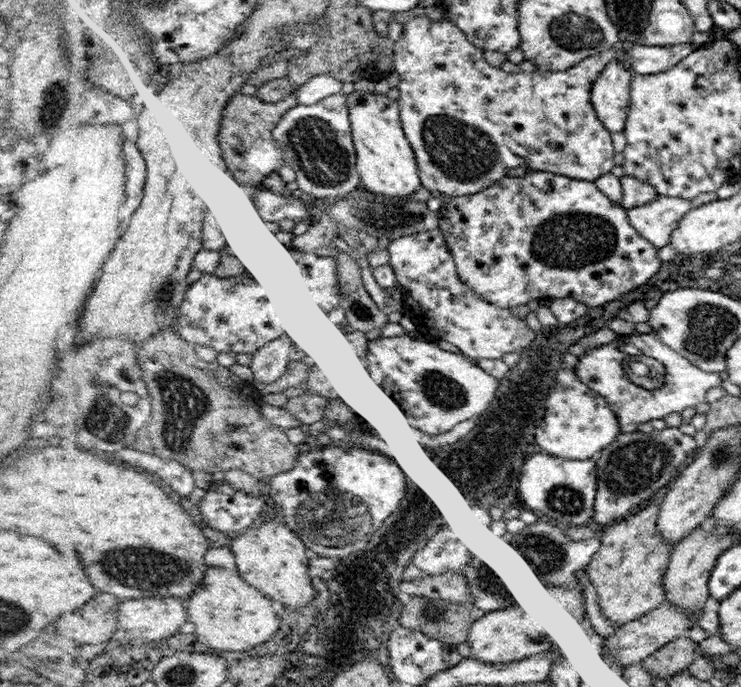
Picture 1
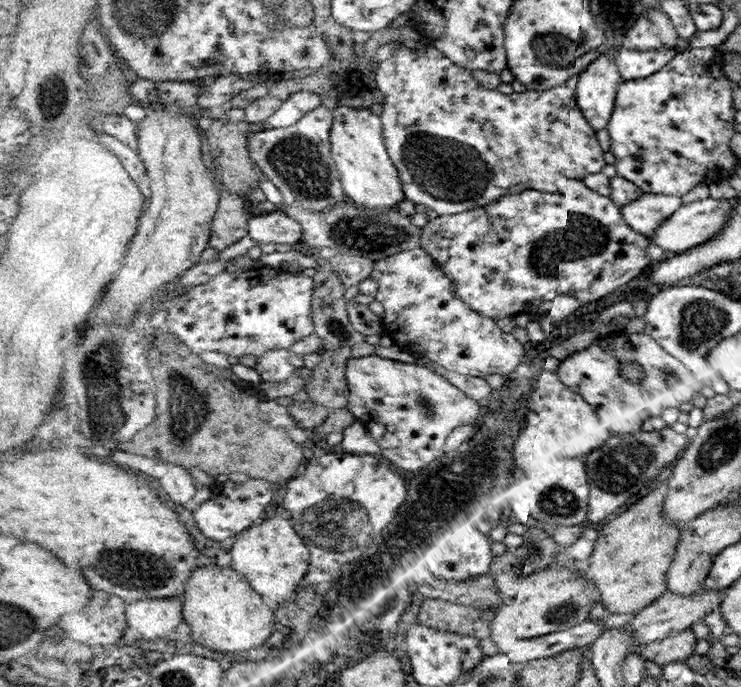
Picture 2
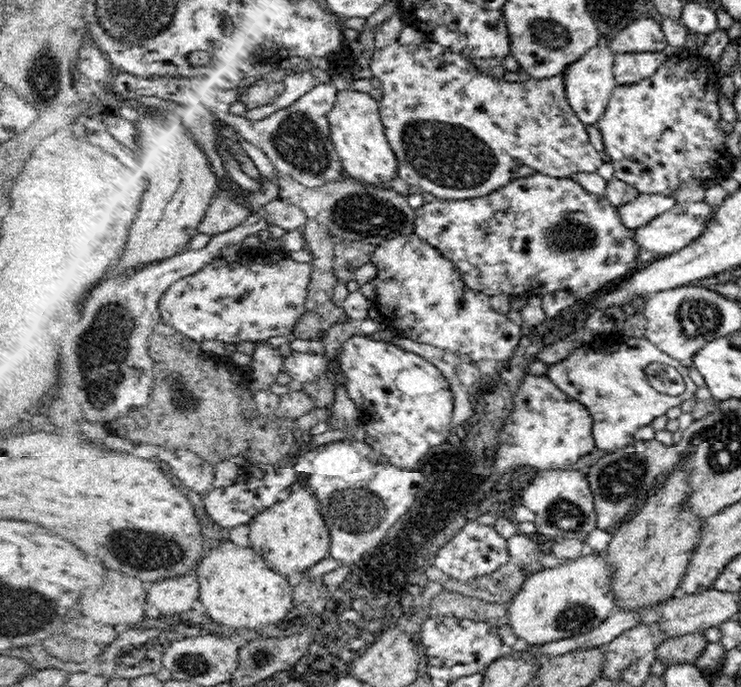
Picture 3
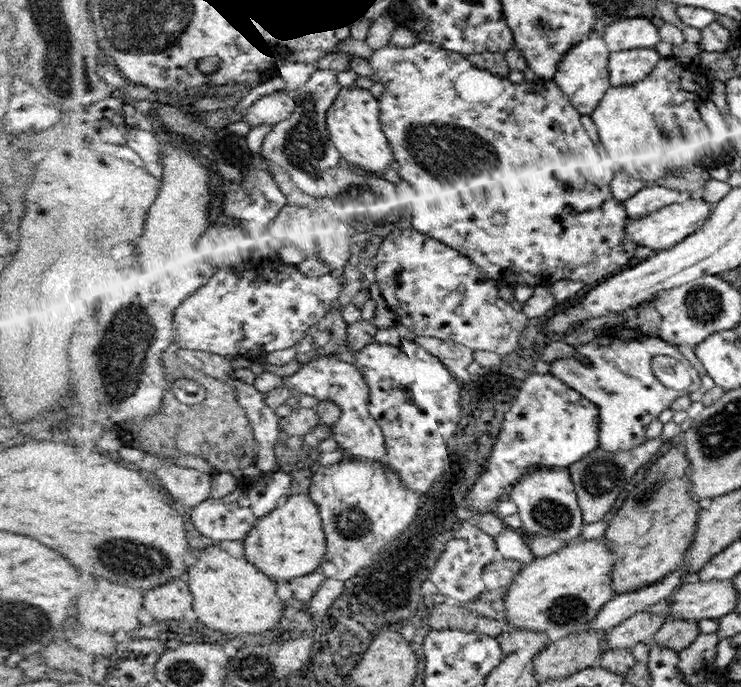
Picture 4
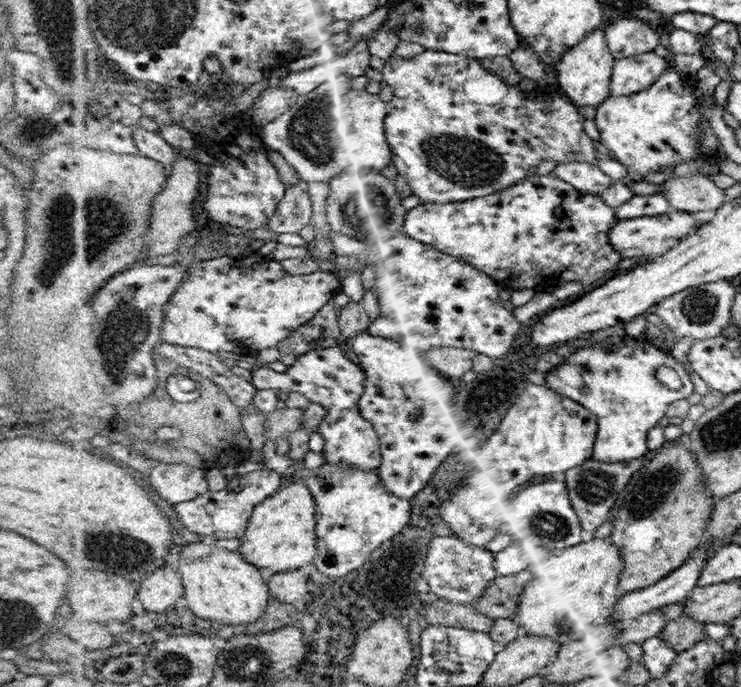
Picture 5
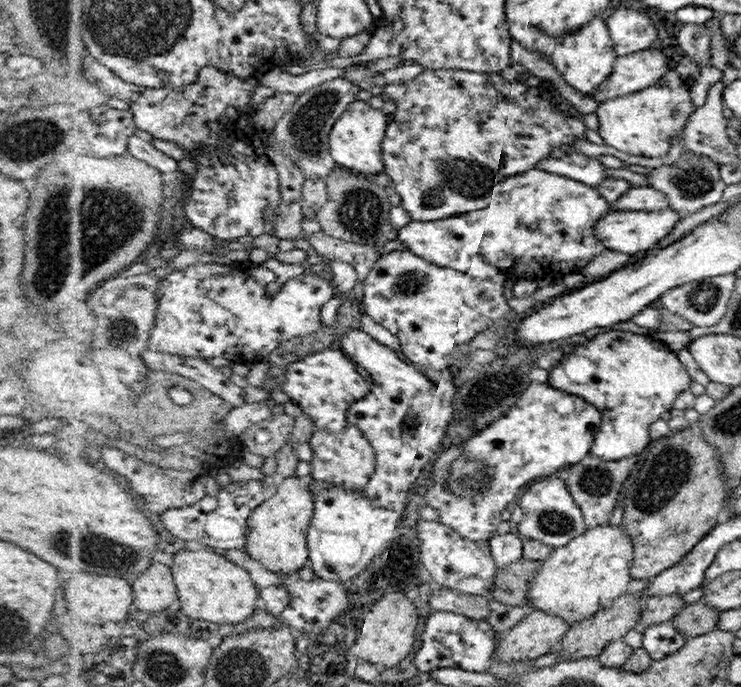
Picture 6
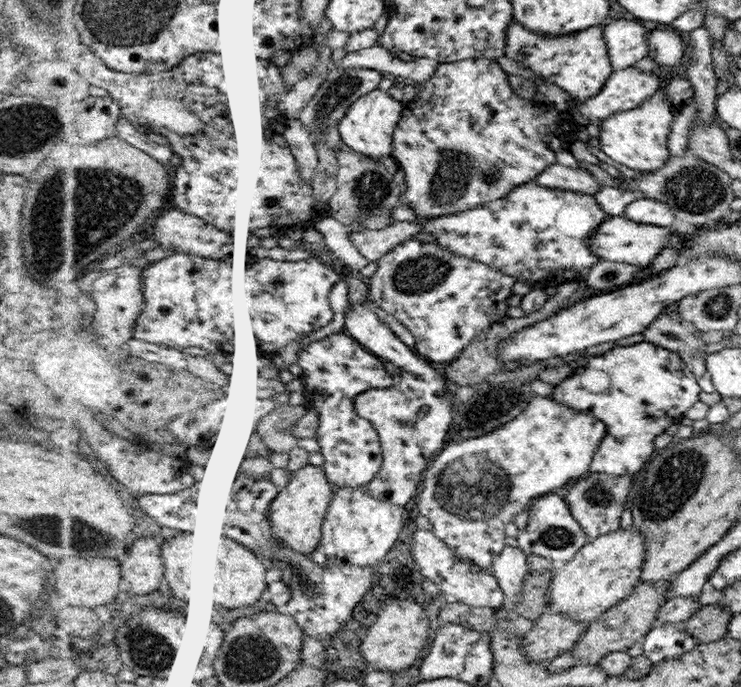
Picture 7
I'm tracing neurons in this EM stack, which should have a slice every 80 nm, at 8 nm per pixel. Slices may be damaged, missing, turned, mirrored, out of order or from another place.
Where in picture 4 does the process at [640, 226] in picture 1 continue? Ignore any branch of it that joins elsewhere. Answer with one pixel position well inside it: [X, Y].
[651, 200]

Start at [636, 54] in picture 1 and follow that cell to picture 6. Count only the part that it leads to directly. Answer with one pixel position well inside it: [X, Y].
[633, 72]

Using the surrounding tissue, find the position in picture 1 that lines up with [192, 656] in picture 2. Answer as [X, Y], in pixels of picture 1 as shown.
[192, 649]

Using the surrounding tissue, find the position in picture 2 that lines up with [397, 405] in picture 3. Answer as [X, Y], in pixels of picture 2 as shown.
[399, 420]

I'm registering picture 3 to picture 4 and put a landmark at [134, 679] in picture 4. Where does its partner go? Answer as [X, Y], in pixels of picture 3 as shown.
[138, 667]

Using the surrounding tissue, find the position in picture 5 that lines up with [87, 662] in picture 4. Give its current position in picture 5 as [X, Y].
[80, 658]

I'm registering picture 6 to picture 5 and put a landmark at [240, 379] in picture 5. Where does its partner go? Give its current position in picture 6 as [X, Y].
[235, 386]

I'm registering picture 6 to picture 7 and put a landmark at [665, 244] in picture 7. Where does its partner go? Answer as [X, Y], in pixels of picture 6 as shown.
[652, 231]

